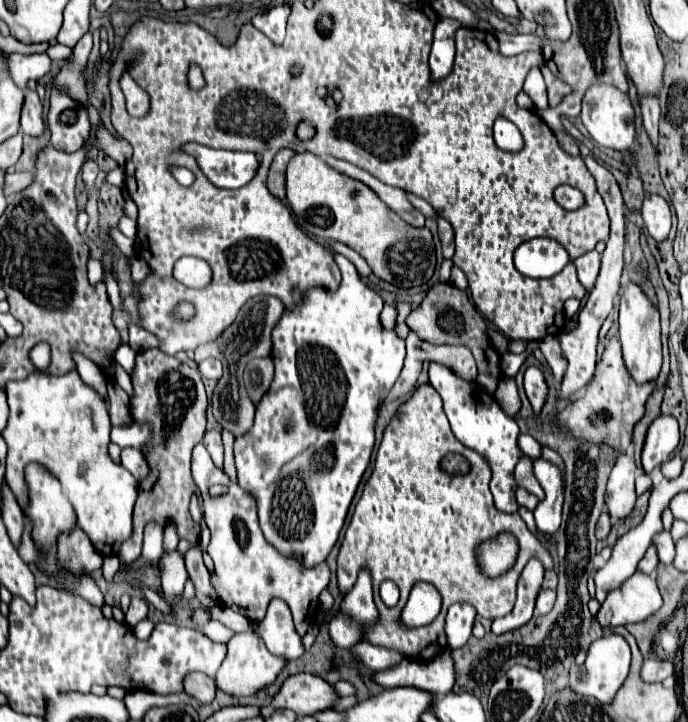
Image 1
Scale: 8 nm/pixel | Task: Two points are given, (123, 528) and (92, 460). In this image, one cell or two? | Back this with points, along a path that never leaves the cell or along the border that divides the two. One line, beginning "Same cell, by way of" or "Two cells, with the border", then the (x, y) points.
Same cell, by way of (107, 492)

